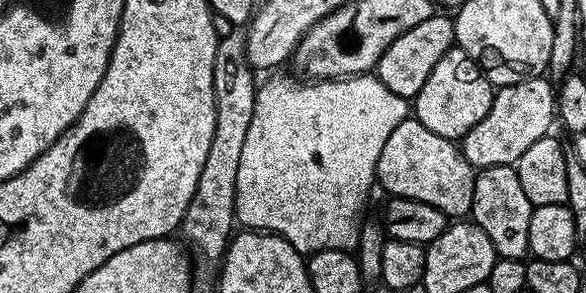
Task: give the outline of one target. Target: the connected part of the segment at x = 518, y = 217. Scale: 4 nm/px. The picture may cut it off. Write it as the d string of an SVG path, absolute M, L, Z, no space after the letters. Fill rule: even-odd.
M514 165L488 166L475 175L473 204L470 217L489 236L496 255L501 258L526 259L529 254L529 216L532 212L529 196L521 189L521 180Z

